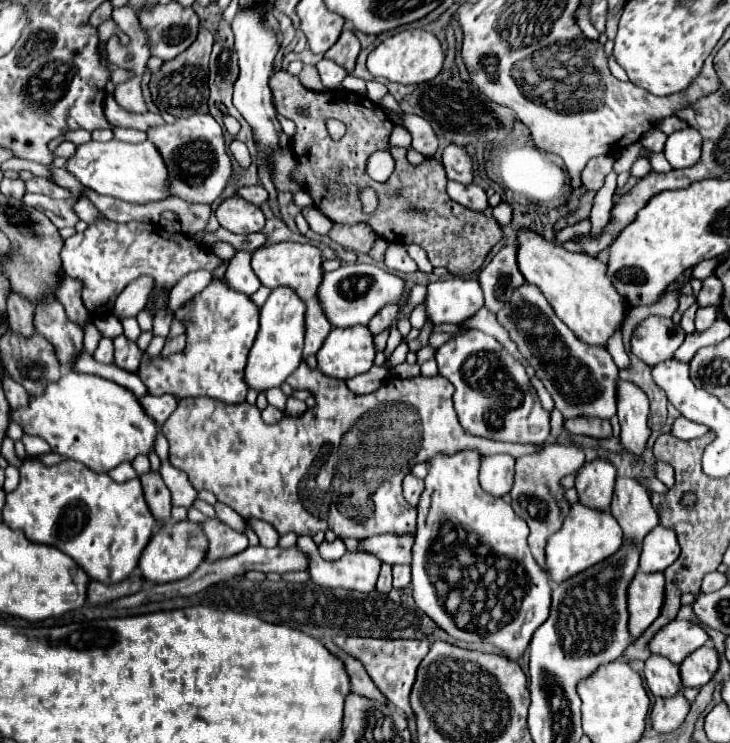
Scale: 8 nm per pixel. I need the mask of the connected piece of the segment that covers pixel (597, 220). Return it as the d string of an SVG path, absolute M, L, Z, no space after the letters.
M608 173L604 187L598 189L596 197L594 197L594 205L590 211L590 219L592 219L592 233L600 233L608 221L610 209L612 209L612 195L616 189L616 173Z

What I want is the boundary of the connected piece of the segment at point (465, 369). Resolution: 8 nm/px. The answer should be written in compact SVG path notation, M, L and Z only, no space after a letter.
M470 329L436 349L436 361L440 375L456 387L454 409L460 425L468 433L510 443L544 443L548 439L550 413L540 407L526 369L518 361L512 361L494 337Z

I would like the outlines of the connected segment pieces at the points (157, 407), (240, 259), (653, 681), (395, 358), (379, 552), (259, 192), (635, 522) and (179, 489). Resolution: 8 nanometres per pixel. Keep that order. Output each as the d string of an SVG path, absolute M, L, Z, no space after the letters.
M146 395L144 399L140 399L144 411L148 411L148 415L152 415L158 423L158 427L162 427L166 423L166 419L174 413L178 401L174 395L160 395L160 397L154 397L154 395Z
M236 251L236 257L230 259L224 281L246 295L254 295L258 291L260 281L250 267L250 253L248 251Z
M650 655L646 659L644 677L646 677L646 683L654 697L670 699L672 695L676 695L680 691L678 665L660 655Z
M405 342L401 343L392 353L388 361L385 363L385 367L390 369L394 368L398 364L403 363L406 360L406 355L409 352L409 348Z
M386 533L386 535L364 539L360 543L360 549L374 553L378 559L382 559L382 563L388 563L388 565L406 563L408 565L412 561L412 551L410 551L412 543L414 543L414 537L410 533L408 535Z
M252 185L252 187L244 187L238 191L238 195L254 205L262 205L266 201L266 189L262 189L262 185Z
M616 479L610 511L624 529L626 541L642 543L646 533L658 525L658 513L650 503L648 491L634 479Z
M163 461L161 462L160 474L170 490L174 505L190 507L196 501L198 491L190 485L190 481L188 481L188 477L186 477L184 471L172 467L169 461Z

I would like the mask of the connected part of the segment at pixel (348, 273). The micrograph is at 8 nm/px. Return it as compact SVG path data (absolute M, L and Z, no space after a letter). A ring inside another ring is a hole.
M354 263L342 265L340 269L326 273L324 281L318 287L318 299L324 309L324 315L334 327L352 327L352 325L368 325L370 319L386 305L400 303L404 297L404 279L380 269L378 265Z

